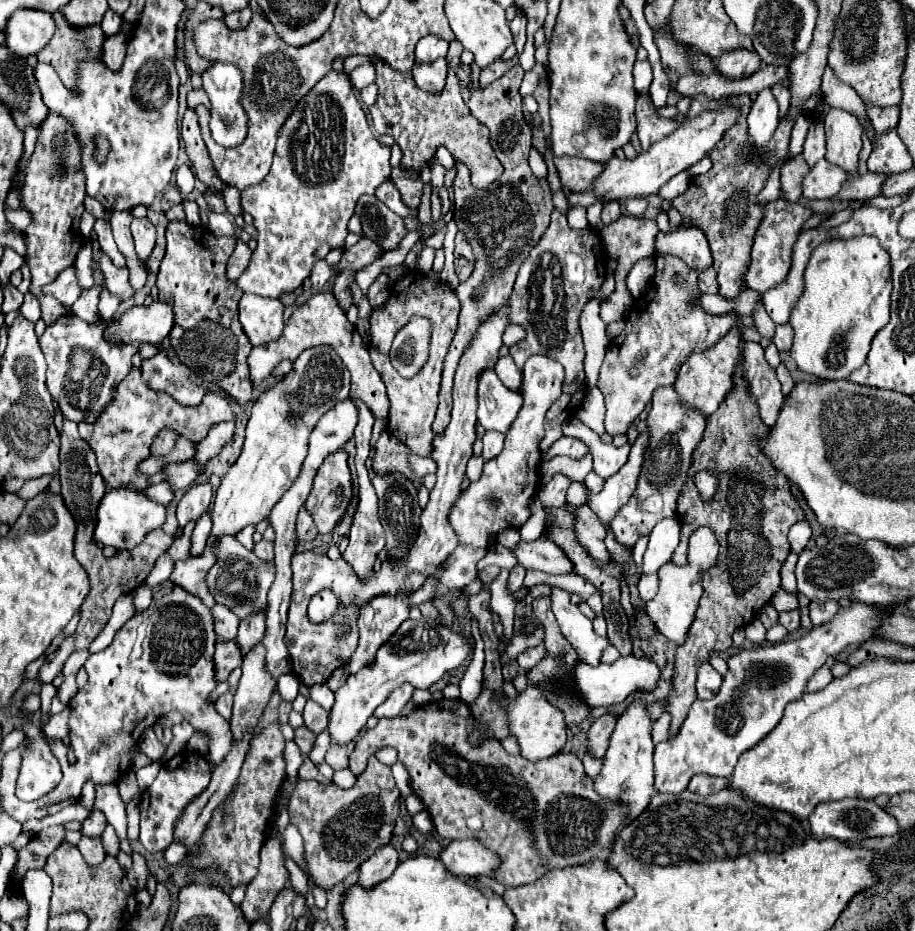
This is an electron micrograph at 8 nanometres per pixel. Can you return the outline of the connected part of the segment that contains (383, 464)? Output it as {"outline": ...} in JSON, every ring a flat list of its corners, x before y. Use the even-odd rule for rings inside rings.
{"outline":[[384,431,375,446,375,455,372,459,372,469,377,475,387,475,398,472,409,482,415,482,415,472,410,469,408,457,410,450,395,436]]}

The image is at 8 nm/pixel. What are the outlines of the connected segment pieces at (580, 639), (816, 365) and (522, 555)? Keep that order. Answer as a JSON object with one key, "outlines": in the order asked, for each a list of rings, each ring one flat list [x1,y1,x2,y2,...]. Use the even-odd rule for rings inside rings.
{"outlines":[[[551,588,551,610,557,618,561,634,571,642,581,660,591,666,599,664,601,652,605,646,609,646,609,640,593,632,591,620,569,602,569,592,561,588]],[[875,236,825,240,813,250,803,274,803,282,805,290,793,306,789,318,789,324,795,332,791,358,799,370,821,380,847,378,865,362,871,340,889,322,889,254,879,246],[831,350,837,352,837,364,829,362]],[[535,540,521,542,515,550,519,564,525,570,543,570,547,574,571,574,573,562,565,556,565,552,553,544,551,540]]]}

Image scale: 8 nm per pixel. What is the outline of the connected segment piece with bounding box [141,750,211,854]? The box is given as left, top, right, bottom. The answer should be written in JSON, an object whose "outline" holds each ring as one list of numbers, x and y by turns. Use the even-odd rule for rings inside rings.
{"outline":[[189,750,181,752,171,762,161,766,159,776,147,788,145,800,141,802,141,844,149,854,159,854,167,850,167,846,173,842,173,830,185,806,207,788,209,780,211,770,207,762,199,754,193,754]]}

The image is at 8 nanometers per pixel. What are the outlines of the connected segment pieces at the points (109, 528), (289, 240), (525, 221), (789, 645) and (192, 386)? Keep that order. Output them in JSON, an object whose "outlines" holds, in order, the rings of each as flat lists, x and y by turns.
{"outlines":[[[117,488,117,492,107,492,97,510,97,528,95,540,103,546,115,546,117,550,133,550,139,546,151,530,157,530,165,524,165,506,153,502,139,490]],[[331,70,327,76,323,76,323,78,307,92,307,96,303,96,303,98,297,102,295,110,291,112,291,116,289,116,289,118,285,120,285,124,281,126,279,136,277,136,277,146,275,146,275,156,273,156,271,172,267,174,267,178,265,178,261,184,249,186,249,188,245,188,245,190,241,192,241,208,253,216,253,226,255,226,255,230,257,230,257,250,255,250,255,254,253,254,253,260,251,260,247,272,237,280,237,284,239,284,239,288,241,288,243,292,251,292,251,294,265,296,265,298,279,298,283,292,293,292,295,288,299,288,299,286,303,284,303,280,309,278,311,266,313,266,317,260,323,260,323,258,329,254,329,250,335,250,335,248,343,250,343,248,345,248,345,236,349,234,347,222,349,222,349,218,353,216,353,210,355,210,357,200,359,200,363,194,373,194,373,192,377,190,377,186,389,178,389,174,391,174,391,164,389,164,391,150,385,148,385,146,381,146,381,144,375,140,375,136,373,136,373,132,371,132,369,124,367,124,365,112,363,112,363,108,361,108,361,102,357,100,357,96,355,96,351,90,353,90,353,88,351,88,351,82,349,82,349,78,347,78,343,72]],[[515,64,507,74,503,74,499,80,485,88,477,88,471,92,471,98,467,102,473,118,477,118,481,124,485,124,491,132,491,146,495,150,495,156,501,160,503,176,497,178,489,188,475,190,469,180,469,170,463,164,455,164,457,176,453,182,455,190,455,214,453,220,457,222,459,230,465,232,469,244,475,252,475,270,469,276,467,282,461,282,455,292,461,300,461,314,459,314,459,328,453,338,453,344,449,348,449,354,445,358,445,370,443,370,443,382,439,392,439,408,437,408,433,422,433,432,442,434,449,424,451,416,451,386,453,386,453,374,457,370,457,362,467,348,469,340,473,338,473,330,477,330,477,324,485,320,485,316,491,316,497,308,503,306,503,302,509,300,511,288,517,278,517,270,525,256,531,252,533,244,543,236,545,228,549,226,549,216,553,212,551,202,551,188,547,178,535,178,527,156,531,150,531,128,523,120,521,114,521,96,519,86,523,80,523,68]],[[851,600,847,608,839,608,833,620,813,628,799,640,789,640,781,644,767,644,767,646,753,646,753,648,739,648,737,654,729,656,727,672,723,674,723,684,719,692,711,700,695,700,689,708,689,714,679,730,679,736,667,742,661,742,655,747,654,760,654,787,657,792,671,792,679,794,687,788,691,776,695,774,709,774,709,776,731,776,739,756,761,742,781,720,783,710,789,702,797,700,805,692,807,680,813,676,817,668,825,664,825,660,833,654,843,652,851,644,863,644,873,638,881,624,883,612,879,612,881,604,863,604]],[[165,350,157,352,153,358,143,360,143,380,149,384,149,388,157,392,167,392,173,396,179,404,197,406,201,404,205,390,197,386,187,374,183,374,167,356]]]}

